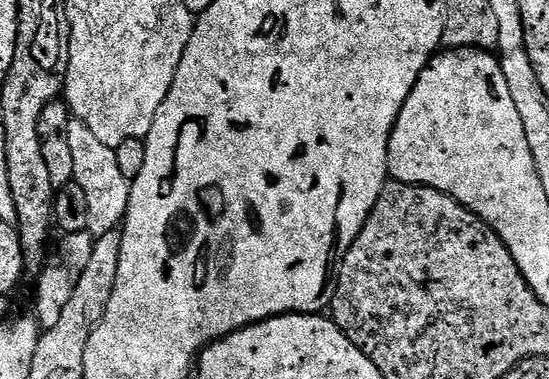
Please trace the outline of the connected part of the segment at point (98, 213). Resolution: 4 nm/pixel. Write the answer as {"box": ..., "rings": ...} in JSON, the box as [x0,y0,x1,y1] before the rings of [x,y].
{"box":[70,118,132,239],"rings":[[[73,118],[70,128],[70,149],[74,155],[74,180],[86,192],[86,204],[90,208],[90,224],[87,233],[93,239],[101,238],[106,232],[117,229],[123,223],[132,187],[126,176],[118,168],[118,156],[113,147],[102,144],[82,120]]]}

